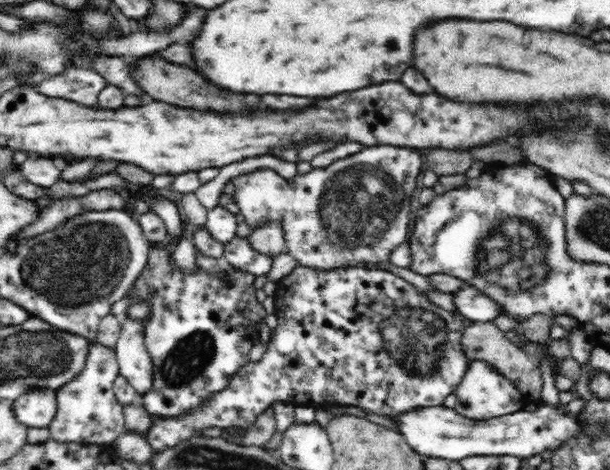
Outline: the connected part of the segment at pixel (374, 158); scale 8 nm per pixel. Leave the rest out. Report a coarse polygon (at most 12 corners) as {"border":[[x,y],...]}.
{"border":[[367,147],[291,183],[232,177],[299,266],[383,265],[409,239],[421,155]]}

